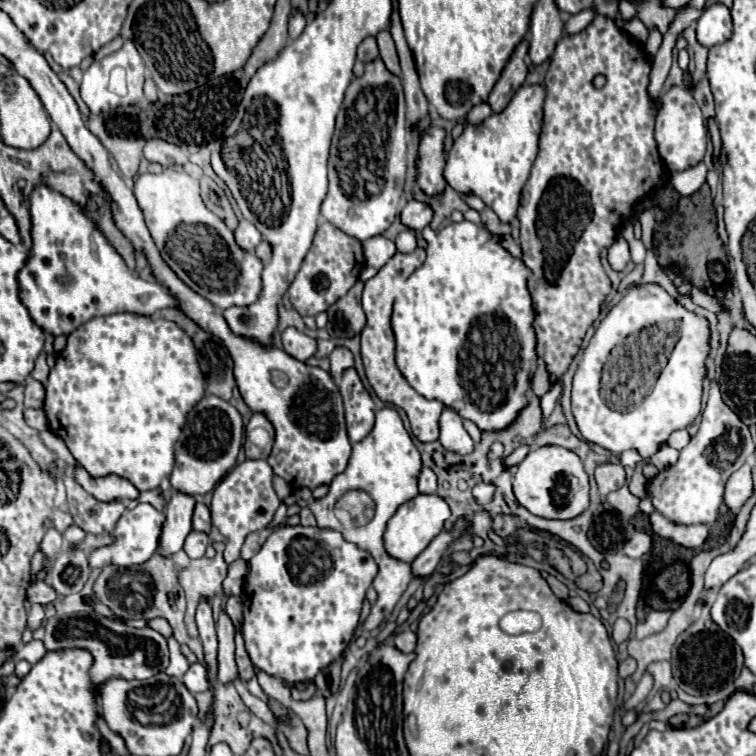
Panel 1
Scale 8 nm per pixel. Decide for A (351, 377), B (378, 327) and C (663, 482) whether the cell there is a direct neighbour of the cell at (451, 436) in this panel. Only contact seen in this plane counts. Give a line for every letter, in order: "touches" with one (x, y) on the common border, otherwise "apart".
A: apart
B: touches (439, 423)
C: apart

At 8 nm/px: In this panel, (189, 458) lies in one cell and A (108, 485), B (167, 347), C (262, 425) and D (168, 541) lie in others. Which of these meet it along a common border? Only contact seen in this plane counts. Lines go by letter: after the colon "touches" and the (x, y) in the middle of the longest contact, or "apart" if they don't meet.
A: apart
B: touches (180, 435)
C: touches (243, 439)
D: touches (185, 492)

